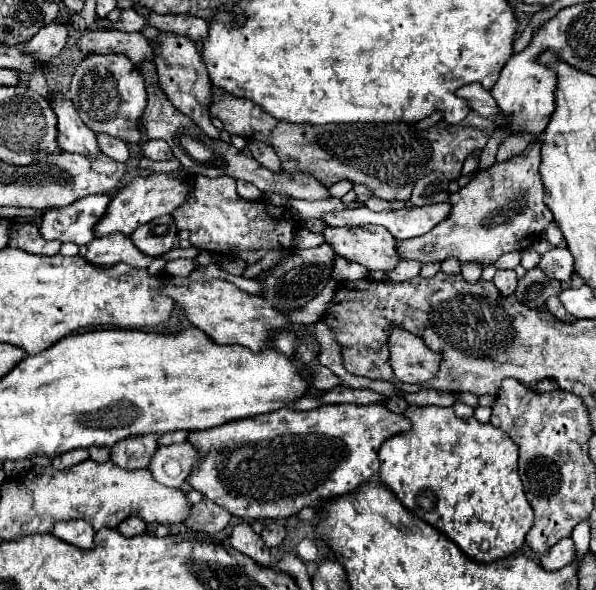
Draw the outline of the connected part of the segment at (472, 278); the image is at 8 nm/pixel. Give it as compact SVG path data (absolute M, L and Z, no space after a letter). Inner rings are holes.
M471 262L461 265L461 275L469 283L475 283L481 278L482 267L477 262Z

